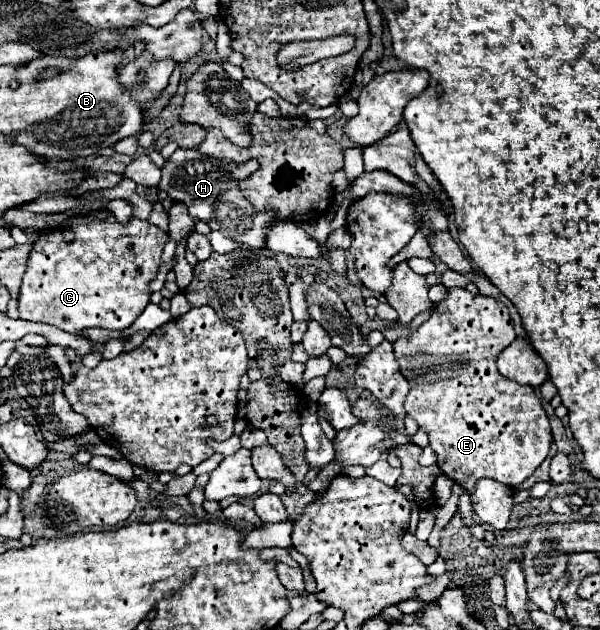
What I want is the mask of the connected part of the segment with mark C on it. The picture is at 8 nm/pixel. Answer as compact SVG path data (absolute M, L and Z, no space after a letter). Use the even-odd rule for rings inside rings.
M110 211L84 215L84 219L82 215L76 217L72 231L76 237L72 243L64 243L62 233L52 231L40 235L38 243L34 245L18 297L20 319L48 323L74 335L86 327L104 327L116 331L128 329L140 317L144 307L150 303L148 283L158 273L162 261L162 249L168 241L168 235L156 225L140 219L132 219L128 225L120 225Z

